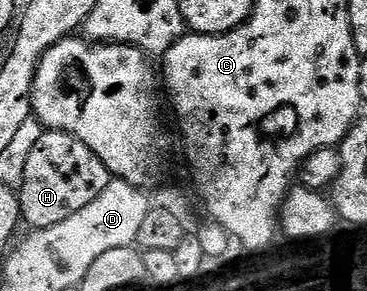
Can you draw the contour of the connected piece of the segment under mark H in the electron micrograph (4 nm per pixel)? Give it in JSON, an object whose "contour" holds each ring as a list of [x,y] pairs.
{"contour":[[[42,130],[35,149],[31,149],[31,157],[27,157],[27,170],[23,172],[23,185],[19,189],[24,226],[38,231],[67,221],[67,217],[91,205],[110,181],[107,165],[79,137],[67,131]]]}

